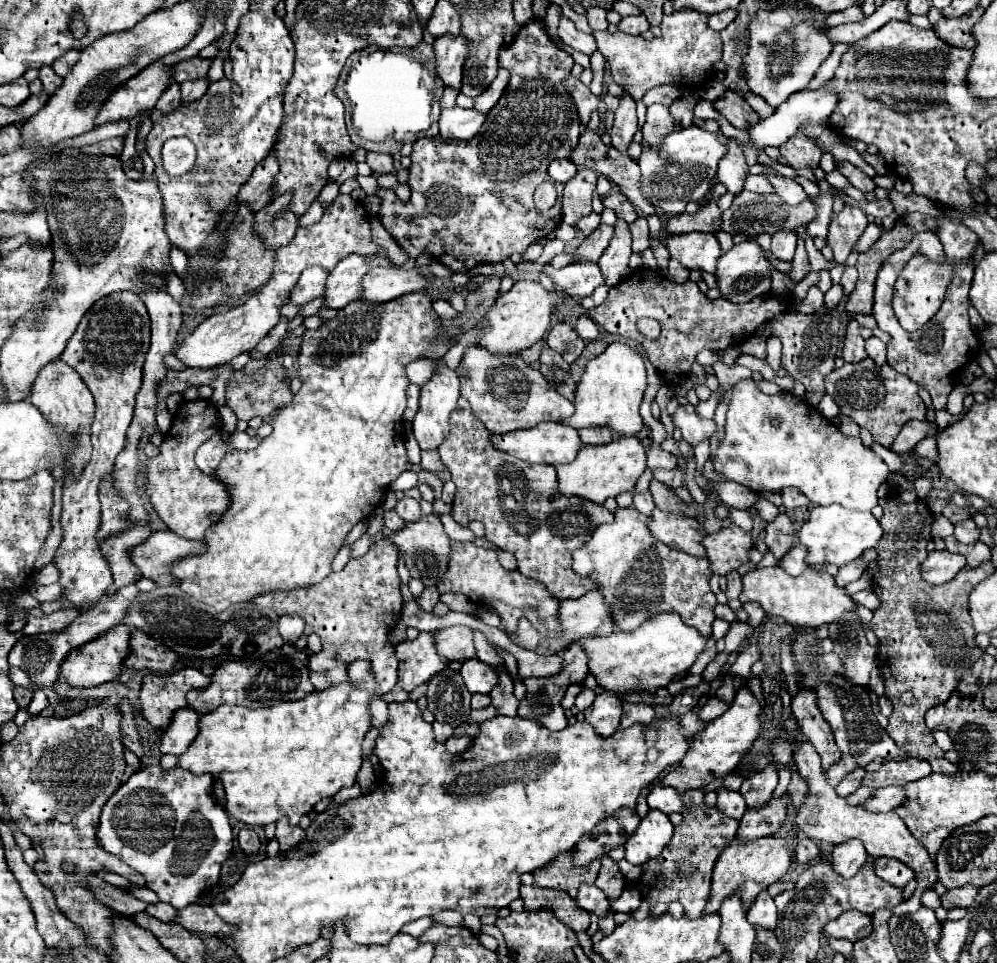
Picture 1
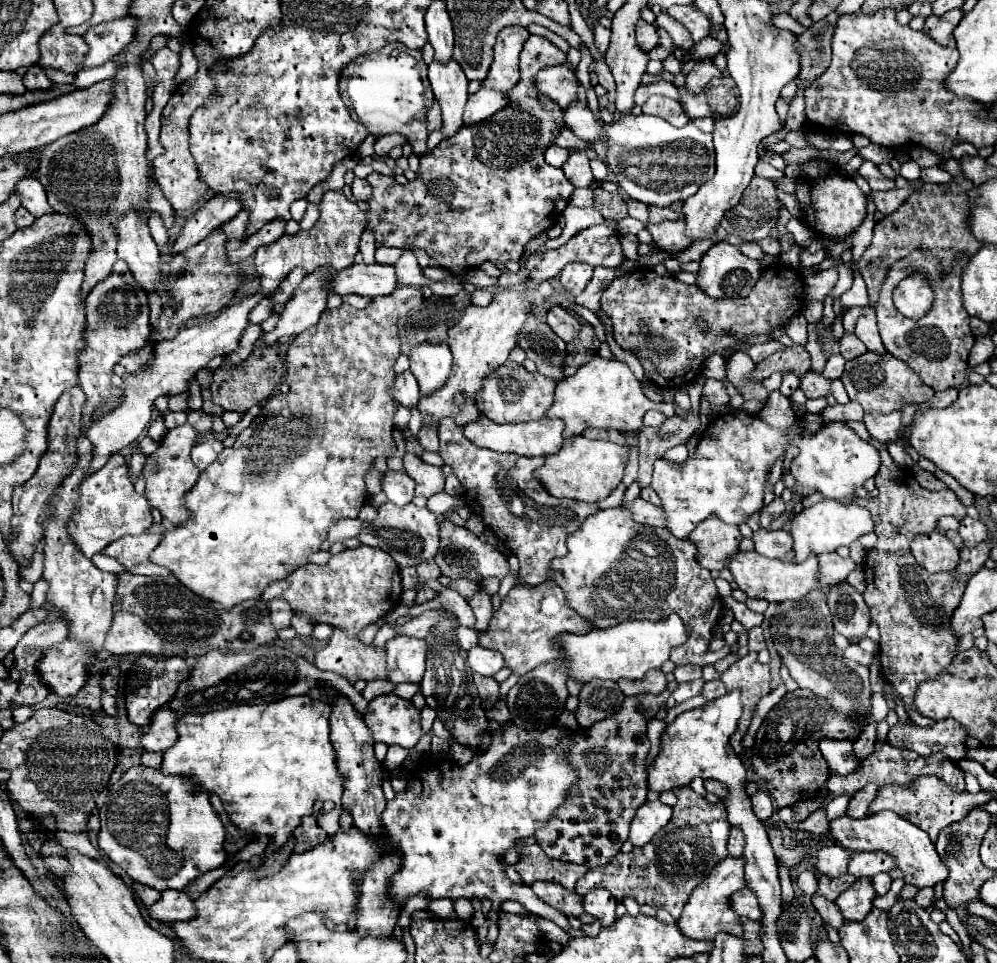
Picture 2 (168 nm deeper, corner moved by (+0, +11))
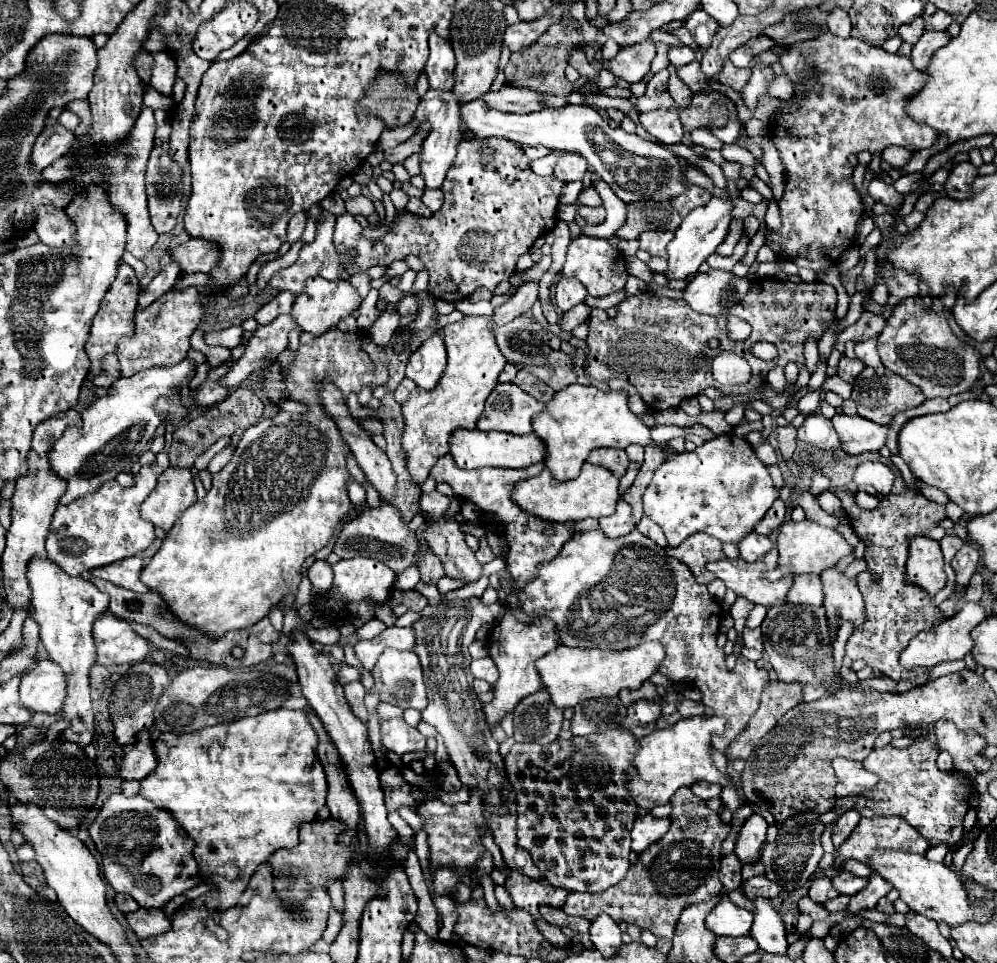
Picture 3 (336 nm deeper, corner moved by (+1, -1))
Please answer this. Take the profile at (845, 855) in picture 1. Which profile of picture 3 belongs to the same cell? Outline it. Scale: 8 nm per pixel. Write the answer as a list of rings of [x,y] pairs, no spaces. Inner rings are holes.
[[[817,874],[817,876],[811,880],[811,886],[809,886],[809,898],[811,898],[813,902],[823,904],[825,900],[837,898],[837,896],[839,896],[839,892],[831,886],[831,878]]]

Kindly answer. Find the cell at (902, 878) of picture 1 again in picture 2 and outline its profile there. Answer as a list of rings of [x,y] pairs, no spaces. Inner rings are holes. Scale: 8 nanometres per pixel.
[[[850,854],[850,862],[848,862],[848,874],[852,874],[854,878],[870,878],[876,876],[880,872],[890,872],[894,866],[892,858],[888,858],[888,854]]]

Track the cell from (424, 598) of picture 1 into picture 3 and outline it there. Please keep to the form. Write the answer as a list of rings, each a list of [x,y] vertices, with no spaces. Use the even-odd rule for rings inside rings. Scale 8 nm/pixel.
[[[429,550],[423,552],[423,556],[417,562],[417,568],[421,572],[421,580],[427,584],[437,584],[437,580],[445,574],[441,560],[435,554],[431,554]]]

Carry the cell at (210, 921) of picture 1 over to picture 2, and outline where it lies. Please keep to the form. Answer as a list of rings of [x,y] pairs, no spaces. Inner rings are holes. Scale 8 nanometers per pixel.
[[[164,890],[158,902],[148,906],[148,914],[158,922],[176,922],[196,916],[196,910],[192,908],[192,900],[184,892]]]

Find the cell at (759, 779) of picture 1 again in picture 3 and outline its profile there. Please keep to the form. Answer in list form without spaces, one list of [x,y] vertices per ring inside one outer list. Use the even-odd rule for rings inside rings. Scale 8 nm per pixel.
[[[753,814],[751,818],[745,820],[743,830],[739,832],[737,842],[735,842],[735,854],[743,864],[755,862],[759,858],[759,848],[765,842],[767,828],[769,824],[759,814]]]

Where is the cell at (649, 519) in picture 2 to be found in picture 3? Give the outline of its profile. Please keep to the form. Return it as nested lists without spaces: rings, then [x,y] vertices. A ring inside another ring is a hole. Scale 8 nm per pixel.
[[[619,500],[613,516],[599,518],[599,528],[611,538],[623,536],[623,534],[635,530],[635,522],[631,522],[631,506],[627,506],[627,502]]]

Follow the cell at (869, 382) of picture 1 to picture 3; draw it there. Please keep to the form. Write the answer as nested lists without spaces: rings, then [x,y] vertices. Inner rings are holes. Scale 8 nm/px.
[[[869,366],[859,374],[859,378],[855,378],[851,398],[857,404],[859,416],[863,416],[867,420],[873,420],[877,424],[883,424],[883,426],[887,426],[897,412],[915,408],[915,406],[919,406],[925,400],[925,396],[921,394],[921,390],[917,386],[911,386],[911,382],[907,382],[905,378],[899,378],[899,374],[891,374],[887,370],[883,376],[879,376]]]

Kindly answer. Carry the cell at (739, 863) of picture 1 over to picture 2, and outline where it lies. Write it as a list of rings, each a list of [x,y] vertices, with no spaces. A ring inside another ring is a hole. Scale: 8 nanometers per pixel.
[[[726,858],[724,862],[720,862],[720,866],[716,866],[712,870],[712,874],[708,874],[708,878],[704,878],[704,882],[700,886],[696,886],[696,890],[690,894],[682,916],[678,918],[678,928],[686,938],[694,938],[694,940],[708,940],[712,942],[714,936],[718,932],[726,932],[726,934],[736,934],[742,936],[742,926],[738,916],[732,912],[732,908],[728,906],[728,898],[730,894],[734,894],[736,890],[744,888],[744,858]]]

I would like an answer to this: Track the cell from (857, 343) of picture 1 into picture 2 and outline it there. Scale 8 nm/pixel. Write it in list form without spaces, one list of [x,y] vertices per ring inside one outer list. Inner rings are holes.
[[[844,334],[842,340],[840,340],[840,354],[846,358],[846,360],[852,360],[860,354],[866,352],[866,346],[856,338],[856,334]]]

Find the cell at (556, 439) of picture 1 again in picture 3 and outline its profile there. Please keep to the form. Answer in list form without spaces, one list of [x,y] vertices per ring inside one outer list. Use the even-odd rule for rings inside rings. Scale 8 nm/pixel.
[[[455,430],[451,436],[449,448],[455,464],[459,468],[483,468],[483,466],[497,466],[497,468],[527,468],[531,464],[543,462],[547,448],[545,442],[535,436],[535,432],[517,436],[507,432],[481,432],[481,430]]]

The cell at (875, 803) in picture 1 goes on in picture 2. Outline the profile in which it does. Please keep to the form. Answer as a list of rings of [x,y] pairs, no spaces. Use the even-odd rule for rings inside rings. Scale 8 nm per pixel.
[[[864,786],[862,790],[858,790],[852,798],[850,798],[850,804],[848,804],[848,816],[852,818],[864,818],[866,812],[868,812],[868,806],[872,802],[872,798],[876,798],[876,786]]]

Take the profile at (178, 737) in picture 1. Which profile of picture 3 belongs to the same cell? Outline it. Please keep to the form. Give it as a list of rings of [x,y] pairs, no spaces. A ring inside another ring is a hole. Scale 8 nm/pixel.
[[[141,732],[137,742],[125,754],[119,776],[123,780],[143,780],[147,774],[151,774],[151,770],[155,770],[155,766],[157,758],[153,752],[153,740],[149,732]]]

